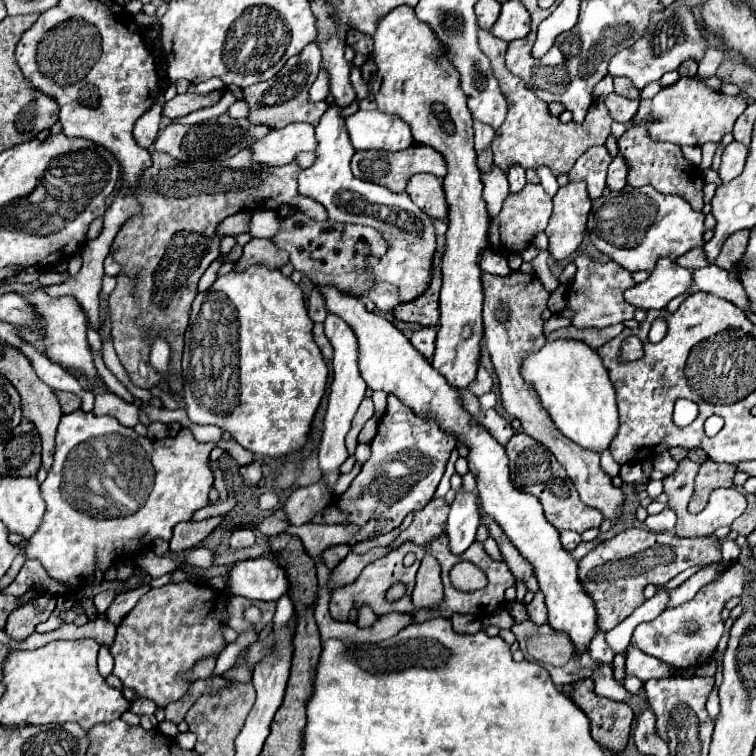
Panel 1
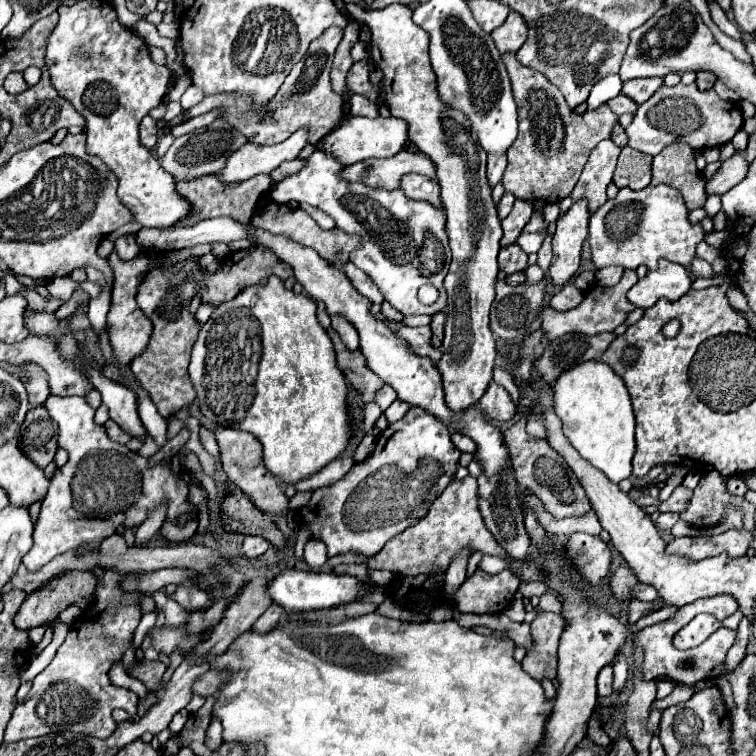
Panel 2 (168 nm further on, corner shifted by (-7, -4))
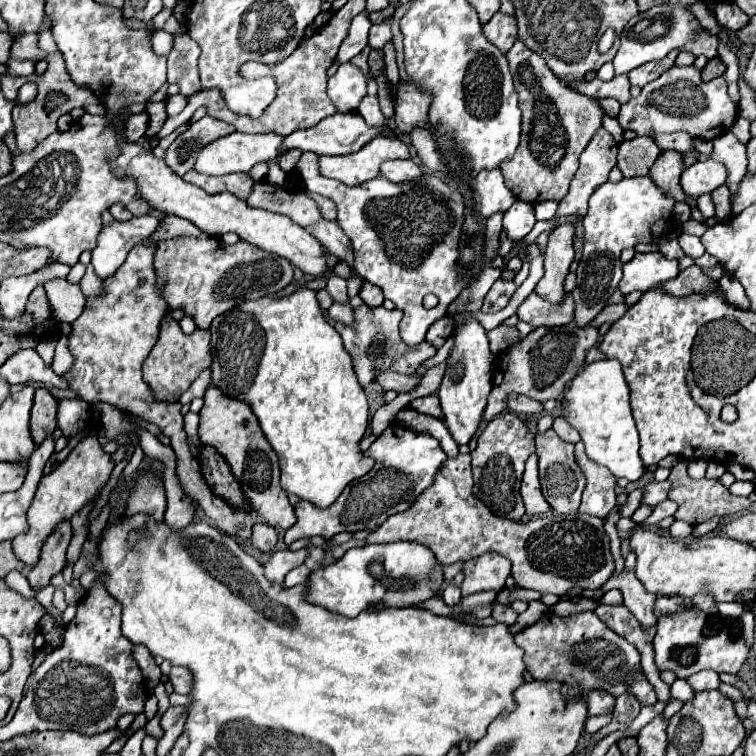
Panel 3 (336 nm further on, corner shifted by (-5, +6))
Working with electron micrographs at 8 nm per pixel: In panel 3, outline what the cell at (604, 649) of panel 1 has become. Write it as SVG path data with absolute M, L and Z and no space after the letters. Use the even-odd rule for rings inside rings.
M600 690L588 692L588 694L586 694L586 700L588 700L590 716L600 716L600 714L612 712L612 710L614 710L614 704L616 704L616 698L614 698L614 696L602 694Z

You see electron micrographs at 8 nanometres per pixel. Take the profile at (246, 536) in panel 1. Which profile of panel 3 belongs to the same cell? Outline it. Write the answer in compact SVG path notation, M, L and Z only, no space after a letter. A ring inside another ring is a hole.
M258 522L254 526L254 532L252 532L252 544L262 550L262 552L272 552L274 546L278 542L278 534L272 526L264 524L264 522Z

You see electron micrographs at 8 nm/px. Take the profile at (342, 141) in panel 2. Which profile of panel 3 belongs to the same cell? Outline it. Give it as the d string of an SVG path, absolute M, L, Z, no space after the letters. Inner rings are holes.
M334 114L322 122L318 122L312 128L304 128L304 130L294 130L292 134L288 134L280 146L280 152L284 154L286 150L298 148L302 152L314 152L318 156L340 156L340 154L352 154L358 148L362 148L366 142L370 142L374 136L378 136L384 130L384 126L380 128L370 128L366 126L366 122L362 122L362 116L358 114Z

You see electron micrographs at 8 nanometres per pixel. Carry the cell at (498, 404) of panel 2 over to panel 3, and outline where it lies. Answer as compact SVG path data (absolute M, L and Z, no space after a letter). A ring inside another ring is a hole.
M512 394L510 400L508 400L508 410L514 412L514 414L522 414L522 416L536 416L536 414L540 414L544 410L544 406L538 400Z

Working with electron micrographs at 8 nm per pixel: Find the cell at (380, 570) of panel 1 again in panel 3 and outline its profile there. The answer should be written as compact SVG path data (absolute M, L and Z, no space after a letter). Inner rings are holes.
M486 552L478 558L466 560L462 572L464 574L460 586L462 596L482 592L482 590L500 592L510 574L510 562L496 552Z

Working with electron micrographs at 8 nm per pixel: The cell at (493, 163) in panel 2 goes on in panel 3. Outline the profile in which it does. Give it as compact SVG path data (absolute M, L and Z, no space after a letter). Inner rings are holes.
M482 170L482 174L476 176L474 186L480 194L480 214L484 218L504 212L516 202L514 194L506 188L500 170Z

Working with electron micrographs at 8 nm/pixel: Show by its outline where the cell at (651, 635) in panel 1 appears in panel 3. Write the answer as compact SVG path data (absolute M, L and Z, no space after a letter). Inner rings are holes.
M688 608L658 618L654 650L656 650L656 666L660 670L672 670L678 678L688 678L700 670L714 670L718 674L720 672L738 674L748 656L748 646L744 638L738 636L732 640L728 628L722 628L718 634L704 634L706 618L708 616L698 608Z

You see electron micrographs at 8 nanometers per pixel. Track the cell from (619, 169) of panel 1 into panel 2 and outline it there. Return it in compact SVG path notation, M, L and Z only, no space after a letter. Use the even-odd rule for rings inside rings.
M624 146L620 156L618 156L618 164L616 164L616 172L614 172L614 184L618 188L628 186L628 188L640 190L640 188L650 184L650 176L652 176L650 168L652 168L652 156Z

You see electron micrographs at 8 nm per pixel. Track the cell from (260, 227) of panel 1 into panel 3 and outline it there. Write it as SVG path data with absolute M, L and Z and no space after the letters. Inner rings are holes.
M152 214L130 218L130 220L112 220L98 236L98 246L92 250L92 266L100 278L112 276L126 260L128 250L148 238L156 226L158 218Z

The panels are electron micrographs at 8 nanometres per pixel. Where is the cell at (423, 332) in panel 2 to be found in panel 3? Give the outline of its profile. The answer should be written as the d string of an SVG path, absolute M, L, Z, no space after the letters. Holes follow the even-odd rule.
M366 304L354 308L354 322L352 326L342 326L342 322L336 322L332 318L328 318L328 314L324 312L326 320L340 332L342 340L344 340L344 348L348 350L348 354L352 356L352 362L354 362L354 372L358 376L358 382L362 386L374 382L376 374L378 372L384 372L384 370L394 370L394 372L400 372L400 374L414 374L422 362L426 362L428 358L432 358L436 354L436 348L428 342L422 342L418 346L406 346L400 338L400 332L398 332L398 324L402 320L402 312L400 310L386 310L384 306L378 306L378 308L370 308Z

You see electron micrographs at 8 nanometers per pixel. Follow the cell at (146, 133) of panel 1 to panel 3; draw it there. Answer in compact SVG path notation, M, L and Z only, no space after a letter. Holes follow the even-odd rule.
M146 112L128 116L128 118L126 118L126 122L122 124L124 138L126 138L128 142L138 142L138 140L144 136L146 126L148 126L148 114L146 114Z

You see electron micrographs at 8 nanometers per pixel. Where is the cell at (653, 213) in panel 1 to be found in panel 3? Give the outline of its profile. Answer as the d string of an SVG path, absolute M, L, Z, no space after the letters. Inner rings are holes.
M638 176L638 178L624 178L620 182L606 182L602 184L590 198L588 214L584 216L584 248L582 258L578 262L578 280L576 288L570 292L576 308L574 308L574 324L576 326L588 326L592 318L596 318L610 296L614 294L614 288L608 286L608 282L616 282L616 266L620 264L620 252L624 248L634 248L636 244L658 244L660 252L666 258L674 258L680 262L680 270L686 266L692 266L692 258L688 258L682 248L678 246L678 240L674 236L666 236L666 230L672 222L672 208L674 200L664 196L662 190L652 182L650 176Z

